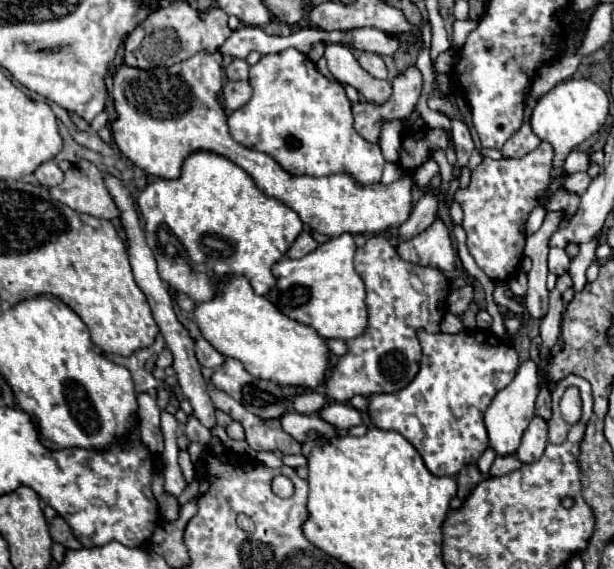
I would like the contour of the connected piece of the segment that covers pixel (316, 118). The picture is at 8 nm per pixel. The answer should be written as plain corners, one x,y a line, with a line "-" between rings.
285,49
275,55
263,55
259,63
251,67
249,83
253,87
253,97
241,109
229,113
227,123
231,129
231,137
241,145
263,151
271,155
277,163
287,167
287,171
295,175
333,175
333,173
349,173
359,183
377,183
381,181
385,159
381,147
377,143
365,141
353,129
351,101
347,99
341,83
331,83
325,79
311,59
295,49

